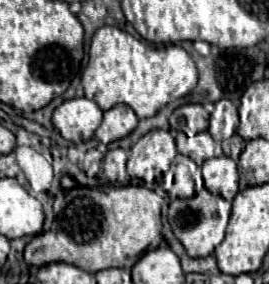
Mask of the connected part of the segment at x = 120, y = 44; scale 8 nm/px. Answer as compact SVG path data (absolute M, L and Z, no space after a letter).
M105 25L93 35L91 49L89 49L89 63L81 75L81 83L85 87L85 97L95 101L101 107L101 111L111 109L117 103L125 103L135 111L135 115L139 119L143 119L143 117L153 117L167 103L187 95L197 85L197 69L195 69L195 63L189 57L189 53L179 45L155 47L151 43L143 43L143 41L135 39L133 35L121 31L119 27Z

